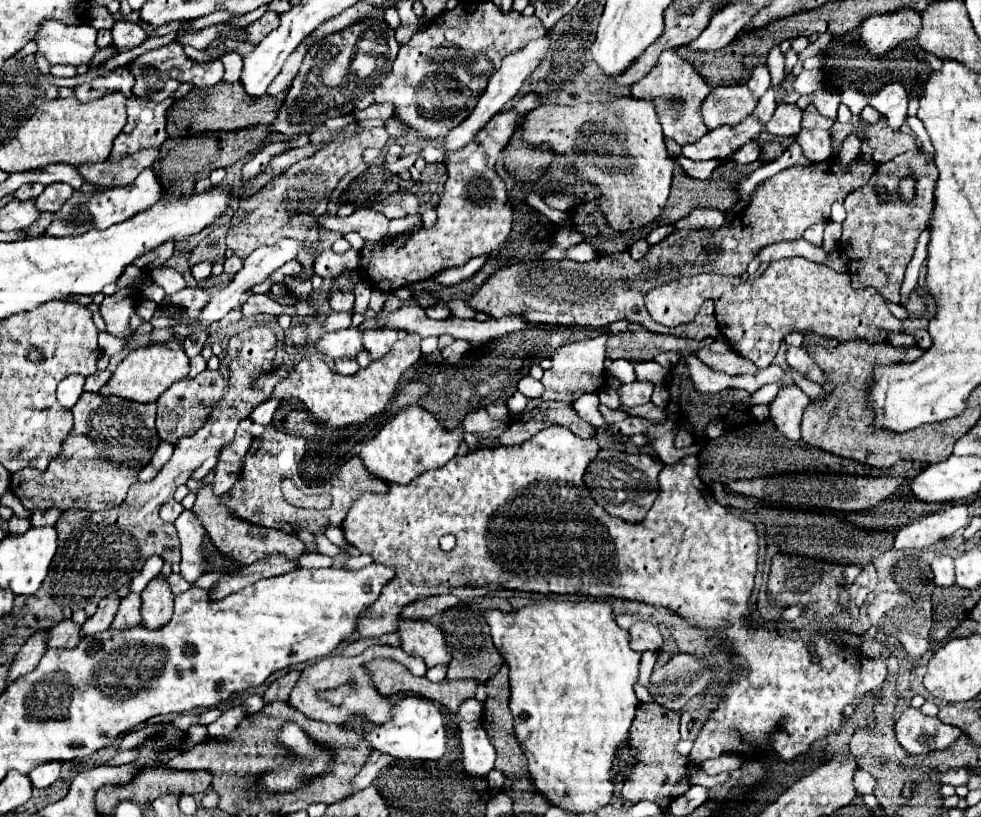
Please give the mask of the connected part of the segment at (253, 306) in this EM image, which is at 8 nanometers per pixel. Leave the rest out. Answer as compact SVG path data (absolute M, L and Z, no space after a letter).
M252 294L246 304L242 304L242 314L246 318L250 316L256 316L256 314L274 314L274 316L280 316L280 314L286 314L288 306L282 306L274 300L270 300L266 294Z

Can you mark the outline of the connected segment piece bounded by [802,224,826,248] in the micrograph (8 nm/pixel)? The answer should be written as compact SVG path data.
M816 224L816 226L812 226L812 228L808 228L806 232L804 232L804 240L808 240L810 244L814 244L814 246L818 246L818 248L822 248L822 232L824 232L824 226L826 224Z

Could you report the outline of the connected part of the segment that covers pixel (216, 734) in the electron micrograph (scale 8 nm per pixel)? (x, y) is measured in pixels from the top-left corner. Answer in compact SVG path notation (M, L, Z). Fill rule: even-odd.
M236 706L236 708L226 710L214 724L208 726L210 738L220 738L220 736L230 734L244 718L246 718L246 710L242 706Z

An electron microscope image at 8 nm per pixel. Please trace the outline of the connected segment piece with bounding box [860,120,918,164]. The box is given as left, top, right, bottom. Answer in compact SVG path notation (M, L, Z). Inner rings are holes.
M880 120L878 124L872 124L860 132L866 132L870 136L866 142L874 146L874 160L878 164L892 160L898 154L918 150L918 144L912 136L902 134L900 130L890 130L886 120Z

